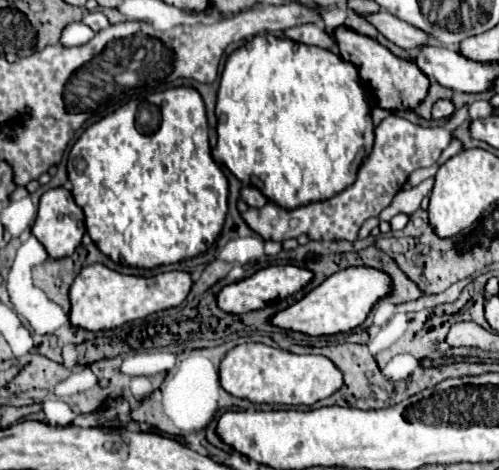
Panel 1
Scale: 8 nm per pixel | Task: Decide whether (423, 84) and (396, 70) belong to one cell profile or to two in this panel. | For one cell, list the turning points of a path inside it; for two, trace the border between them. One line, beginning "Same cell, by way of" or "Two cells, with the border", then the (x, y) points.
Same cell, by way of (413, 85)

